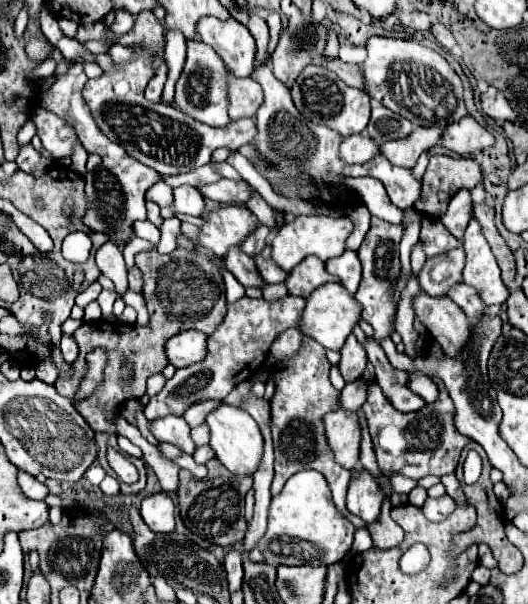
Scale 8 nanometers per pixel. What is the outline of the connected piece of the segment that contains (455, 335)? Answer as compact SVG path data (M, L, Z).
M422 291L414 299L414 311L446 355L460 353L460 347L468 341L472 323L450 297L430 297Z

